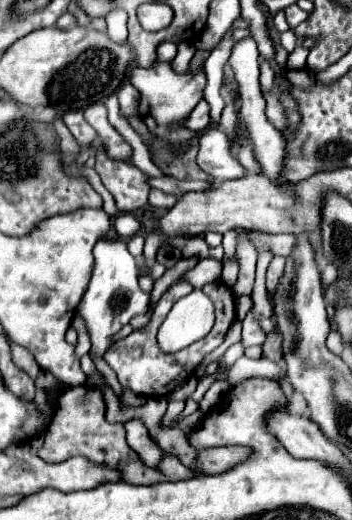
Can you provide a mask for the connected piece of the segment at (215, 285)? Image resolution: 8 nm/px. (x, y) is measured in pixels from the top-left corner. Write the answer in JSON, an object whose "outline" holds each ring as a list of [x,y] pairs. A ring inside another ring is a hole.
{"outline":[[[179,280],[179,282],[171,284],[167,288],[167,292],[155,304],[155,310],[153,310],[153,316],[151,316],[149,324],[145,328],[141,328],[141,330],[131,332],[127,338],[123,338],[119,342],[113,342],[109,346],[109,350],[107,350],[107,354],[103,358],[109,364],[109,368],[117,374],[117,378],[119,378],[123,388],[127,388],[127,390],[131,390],[131,392],[135,392],[139,396],[169,396],[173,392],[175,384],[187,380],[193,374],[193,370],[203,362],[203,358],[209,352],[213,352],[217,346],[223,344],[229,326],[235,322],[235,294],[225,282],[219,280],[219,282],[211,282],[211,284],[203,286],[203,292],[215,304],[215,326],[211,328],[211,332],[203,340],[199,340],[199,342],[195,342],[195,344],[191,344],[185,350],[179,350],[175,354],[165,354],[165,352],[159,350],[159,346],[157,346],[157,330],[163,324],[163,318],[169,314],[171,306],[181,296],[189,294],[191,290],[193,290],[193,286],[187,280]]]}

